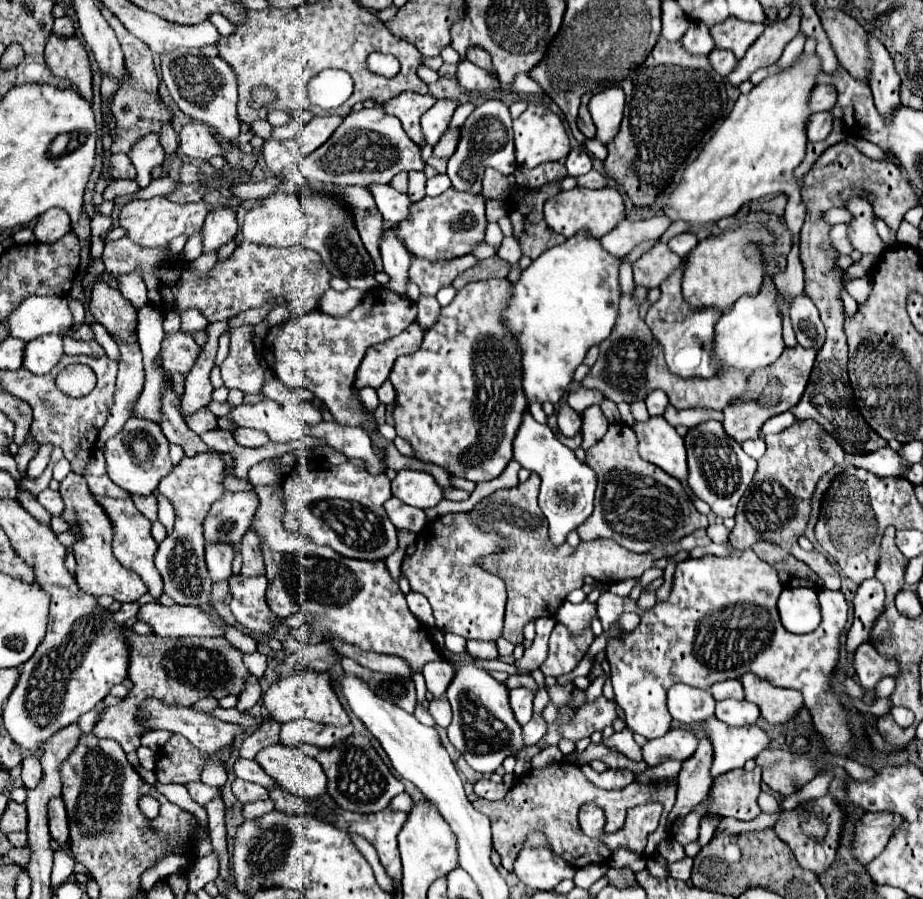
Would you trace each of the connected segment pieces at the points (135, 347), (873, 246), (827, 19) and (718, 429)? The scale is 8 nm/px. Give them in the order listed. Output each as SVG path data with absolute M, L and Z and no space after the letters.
M122 337L114 339L120 349L118 359L118 381L116 381L116 393L114 393L114 405L108 413L106 425L102 427L98 435L98 447L104 449L104 443L114 437L124 423L132 417L132 403L136 401L138 393L144 387L144 363L142 363L142 351L140 343L126 343Z
M852 197L844 203L844 207L852 213L852 221L848 223L848 239L852 247L860 253L880 255L886 245L880 241L876 233L876 215L870 201L866 201L864 197Z
M818 9L818 17L840 65L850 71L852 77L866 79L870 67L866 31L854 21L854 17L838 9Z
M706 421L692 427L684 437L688 451L688 485L690 489L710 505L710 509L720 517L734 517L740 497L744 495L752 475L756 471L756 461L748 457L740 443L726 435L722 423Z

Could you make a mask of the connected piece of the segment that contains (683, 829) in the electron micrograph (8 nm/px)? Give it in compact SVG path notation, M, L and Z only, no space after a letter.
M694 811L694 813L690 813L690 815L682 821L682 825L680 825L678 833L676 833L676 839L678 839L682 845L698 839L698 827L700 827L700 819L702 819L702 817L704 817L702 811Z

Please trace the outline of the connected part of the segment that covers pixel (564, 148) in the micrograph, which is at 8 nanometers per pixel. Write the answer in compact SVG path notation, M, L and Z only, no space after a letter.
M530 103L528 109L514 121L514 145L516 145L516 163L522 169L532 169L546 161L564 161L570 153L570 141L560 117L550 109L534 103Z

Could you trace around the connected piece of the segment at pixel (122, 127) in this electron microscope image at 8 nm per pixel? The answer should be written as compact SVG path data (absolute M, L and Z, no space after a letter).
M98 1L98 9L102 9L102 15L106 17L106 21L110 21L110 27L116 31L116 37L122 45L122 51L124 51L124 57L126 57L126 67L130 71L130 83L126 83L124 87L120 87L116 91L116 95L112 97L112 113L114 113L114 119L116 119L116 137L114 137L114 143L112 143L112 149L114 153L118 151L124 151L128 153L130 147L146 133L150 131L156 131L160 133L160 127L164 123L170 123L172 115L170 111L164 107L160 95L158 95L158 77L156 77L156 69L154 69L154 63L152 63L152 53L148 49L148 45L144 41L140 41L138 37L134 37L112 13L110 9L106 9L106 5L102 5Z

